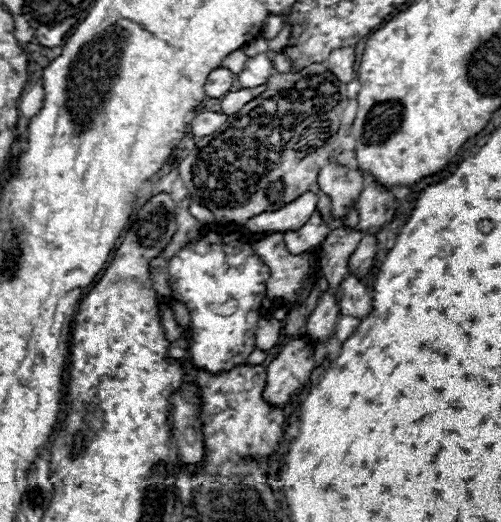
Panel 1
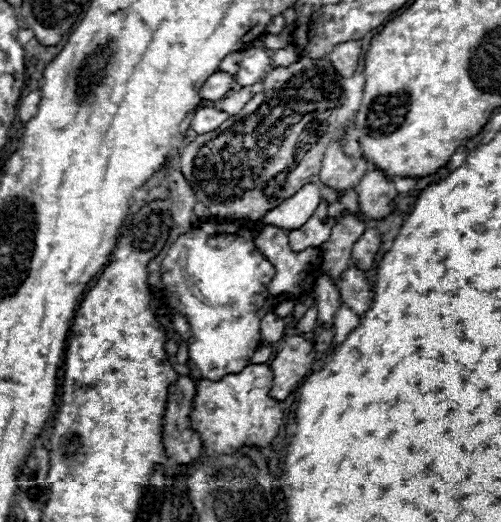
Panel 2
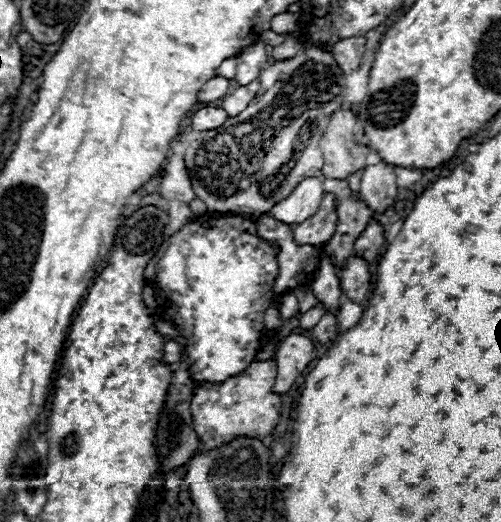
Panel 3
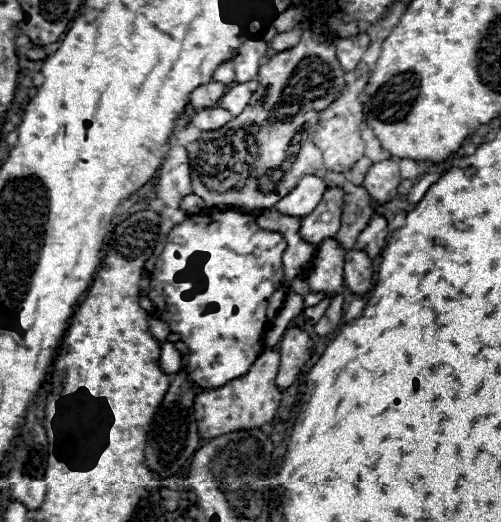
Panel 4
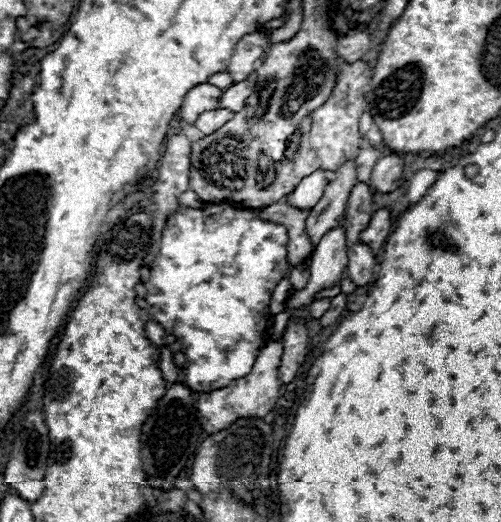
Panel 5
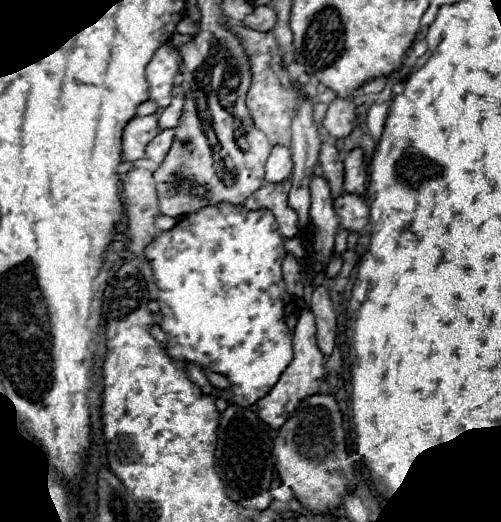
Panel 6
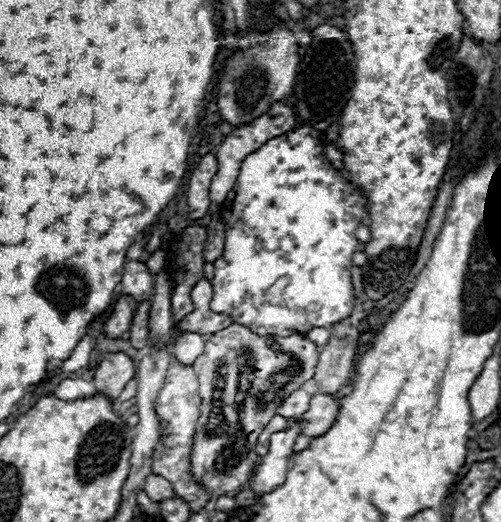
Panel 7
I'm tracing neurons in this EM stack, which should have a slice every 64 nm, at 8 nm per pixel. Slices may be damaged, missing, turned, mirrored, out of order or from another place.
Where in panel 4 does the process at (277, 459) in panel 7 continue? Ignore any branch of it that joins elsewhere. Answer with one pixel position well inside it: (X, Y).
(251, 56)

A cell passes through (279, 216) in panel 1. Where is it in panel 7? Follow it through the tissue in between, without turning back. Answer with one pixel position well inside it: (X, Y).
(186, 347)

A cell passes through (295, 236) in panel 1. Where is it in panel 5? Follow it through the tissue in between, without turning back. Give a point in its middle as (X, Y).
(329, 212)

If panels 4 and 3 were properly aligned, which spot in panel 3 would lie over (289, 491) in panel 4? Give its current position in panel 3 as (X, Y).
(289, 491)

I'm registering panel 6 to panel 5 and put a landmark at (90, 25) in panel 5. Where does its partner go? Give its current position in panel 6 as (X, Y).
(11, 106)

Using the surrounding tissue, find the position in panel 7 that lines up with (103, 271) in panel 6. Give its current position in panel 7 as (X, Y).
(392, 303)

